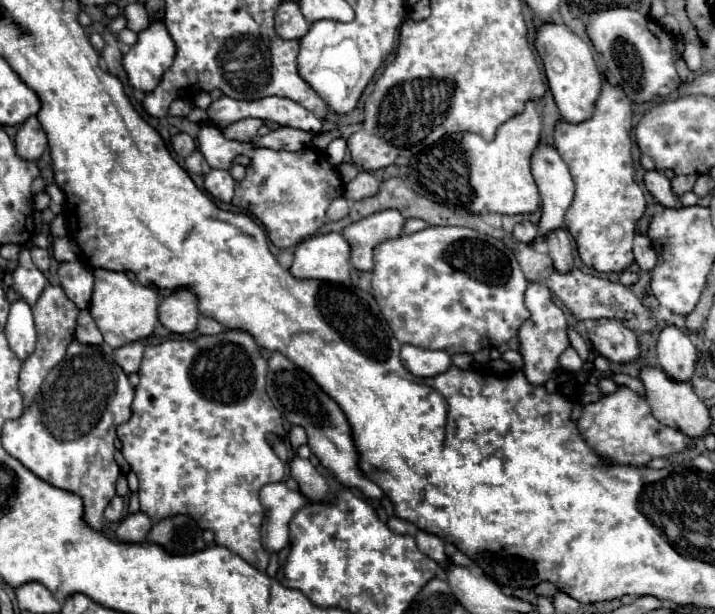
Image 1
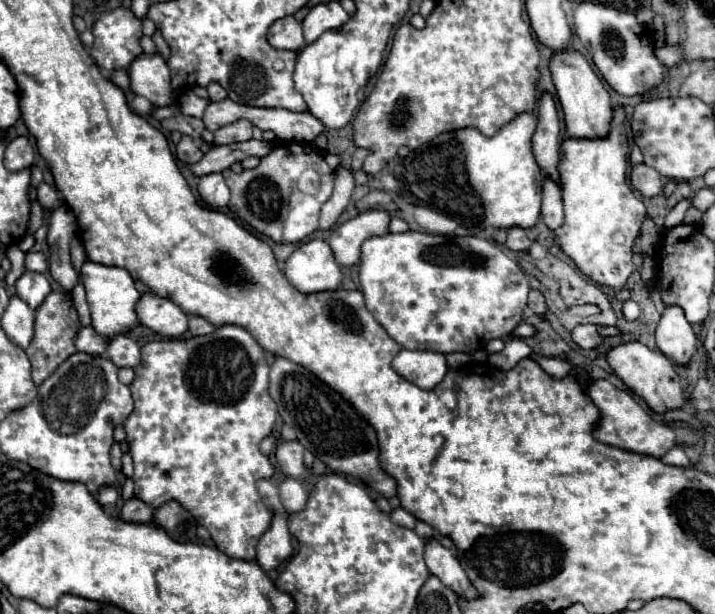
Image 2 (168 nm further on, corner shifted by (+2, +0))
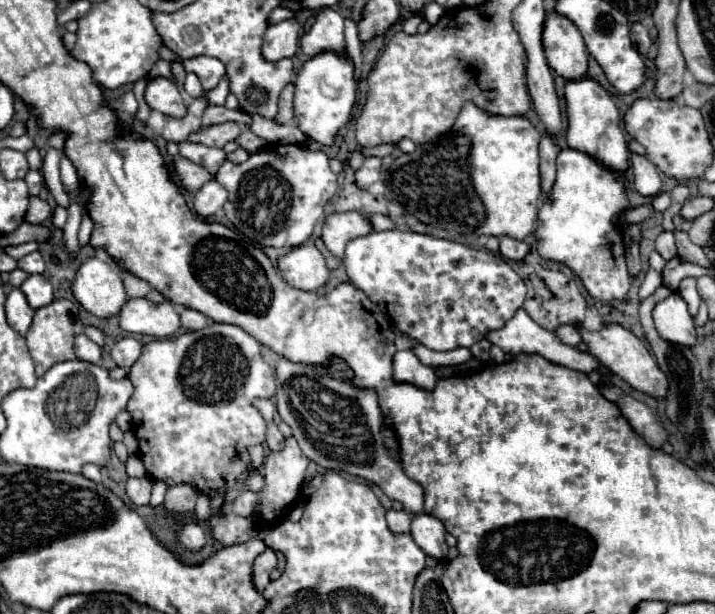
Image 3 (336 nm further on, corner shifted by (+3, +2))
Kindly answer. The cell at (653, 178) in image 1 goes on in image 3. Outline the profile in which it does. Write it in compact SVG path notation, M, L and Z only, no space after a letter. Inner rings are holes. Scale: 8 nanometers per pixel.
M631 155L631 167L635 175L635 189L641 195L655 197L661 193L661 177L657 167L643 155Z

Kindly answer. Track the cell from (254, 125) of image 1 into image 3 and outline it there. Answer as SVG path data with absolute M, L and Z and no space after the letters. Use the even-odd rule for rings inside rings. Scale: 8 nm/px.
M221 123L217 127L201 127L199 131L189 135L189 141L201 143L207 147L223 147L227 141L235 141L239 133L241 133L241 127L237 123Z

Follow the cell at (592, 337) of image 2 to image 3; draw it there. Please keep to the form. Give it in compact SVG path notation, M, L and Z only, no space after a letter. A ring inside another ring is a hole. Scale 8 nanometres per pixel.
M561 325L561 327L555 329L555 333L569 347L575 347L581 341L581 337L579 337L579 333L577 333L577 329L573 325Z

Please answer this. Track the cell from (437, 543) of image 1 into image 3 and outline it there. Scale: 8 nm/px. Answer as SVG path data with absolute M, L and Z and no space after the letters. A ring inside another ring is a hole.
M283 357L277 363L277 407L281 419L293 429L301 451L319 467L363 477L379 485L389 499L403 503L405 511L423 511L423 487L405 475L401 463L391 457L383 443L383 413L377 391L323 377L313 367Z

